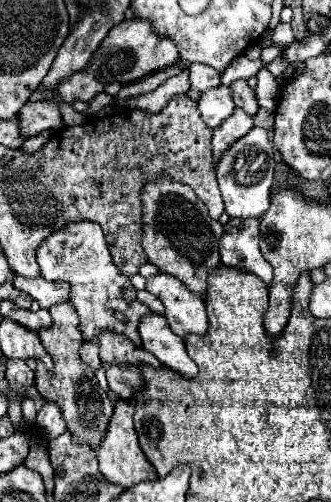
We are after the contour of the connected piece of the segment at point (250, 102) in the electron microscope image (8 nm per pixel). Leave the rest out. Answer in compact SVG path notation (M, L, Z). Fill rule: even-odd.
M239 79L235 83L231 83L231 93L233 93L233 101L237 107L241 107L243 111L247 111L249 115L255 115L257 113L257 99L255 99L255 93L249 89L247 81L245 79Z

